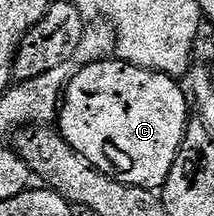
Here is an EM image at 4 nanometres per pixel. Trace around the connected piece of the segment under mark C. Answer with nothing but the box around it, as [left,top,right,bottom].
[58,59,190,191]

